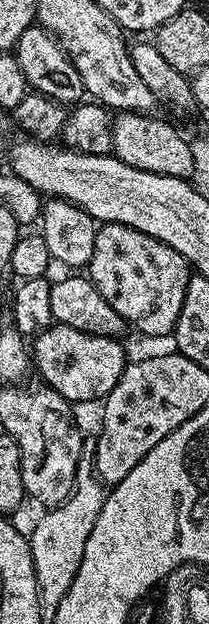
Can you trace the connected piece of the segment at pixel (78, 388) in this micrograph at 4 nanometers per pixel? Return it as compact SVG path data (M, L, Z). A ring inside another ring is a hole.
M54 323L45 329L44 332L38 332L31 344L31 360L35 365L35 372L42 376L44 383L53 388L70 402L77 400L97 400L104 401L109 395L109 391L119 382L127 363L125 357L125 348L121 345L120 339L111 336L96 336L87 334L83 330L75 330L66 324Z

